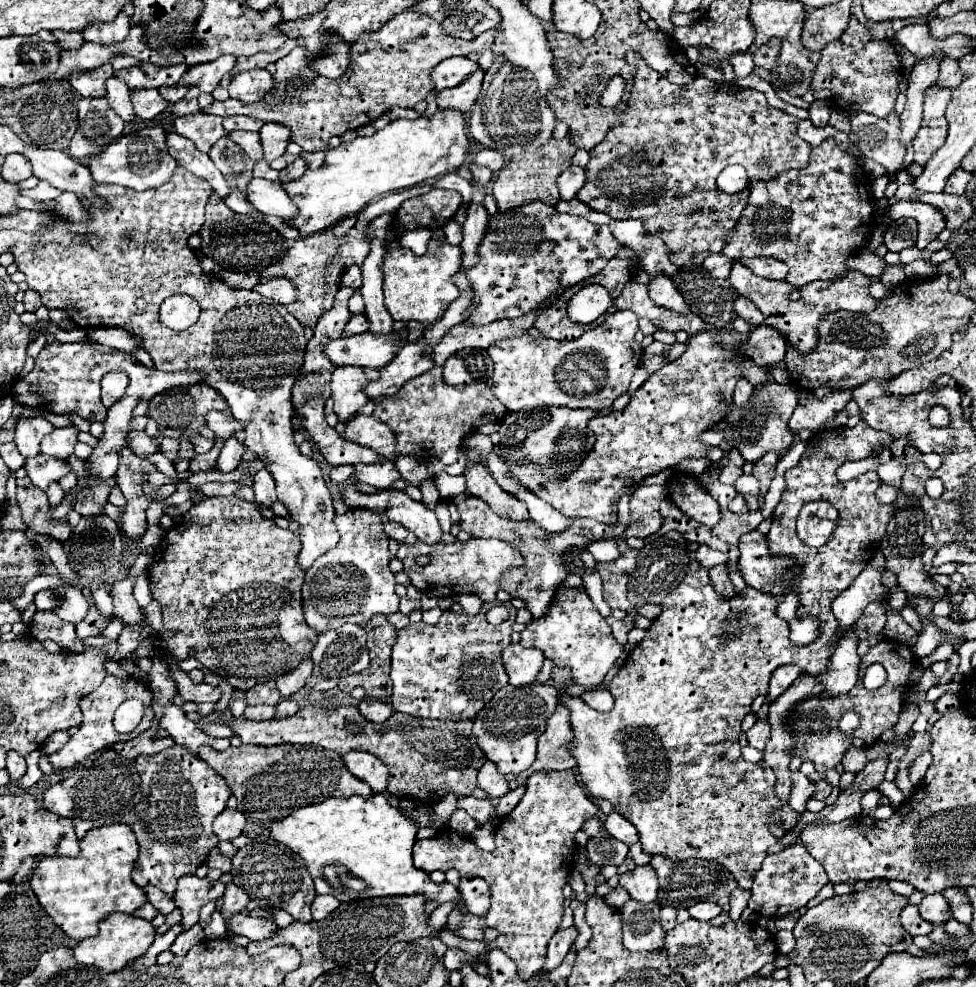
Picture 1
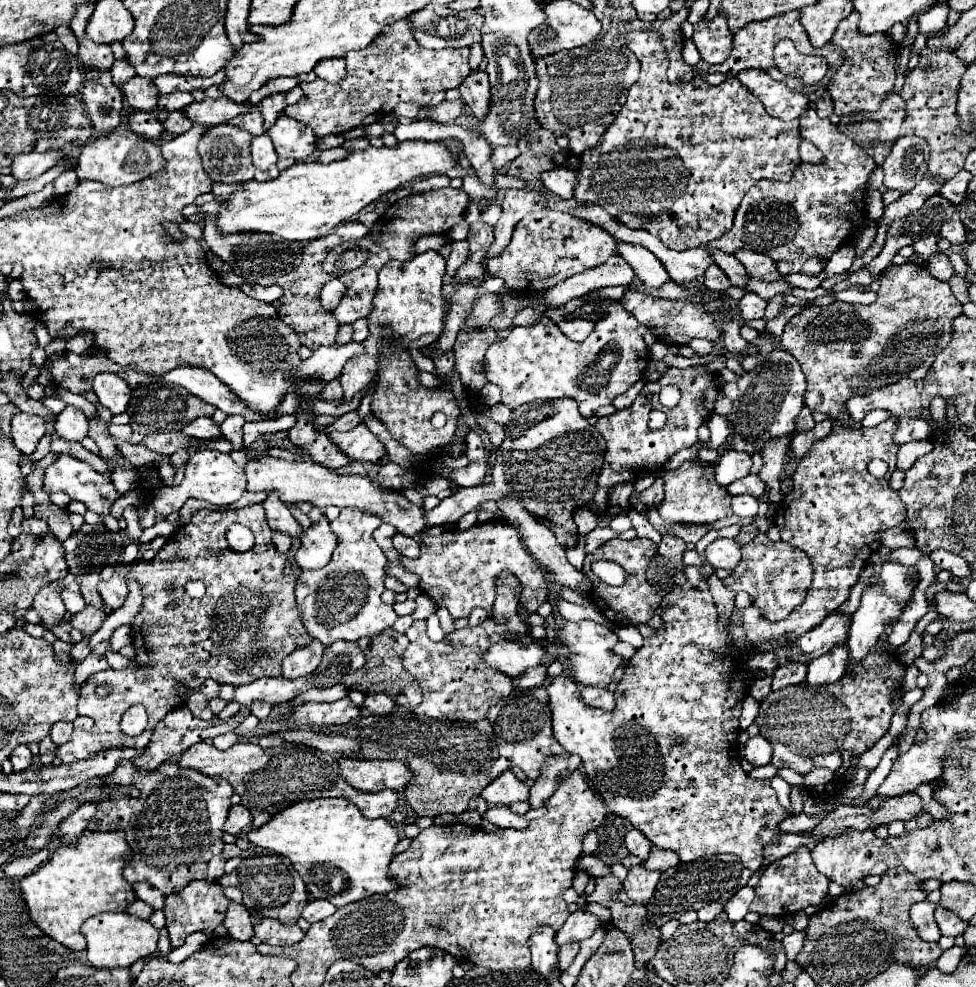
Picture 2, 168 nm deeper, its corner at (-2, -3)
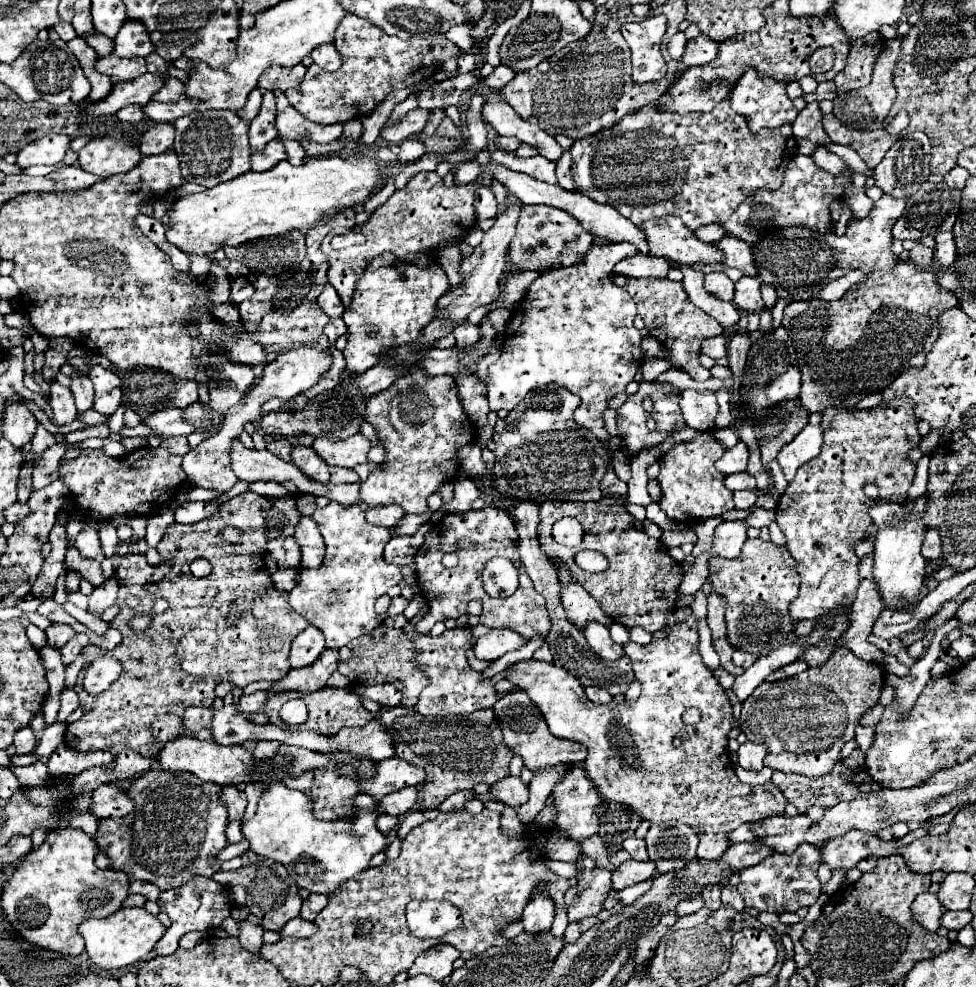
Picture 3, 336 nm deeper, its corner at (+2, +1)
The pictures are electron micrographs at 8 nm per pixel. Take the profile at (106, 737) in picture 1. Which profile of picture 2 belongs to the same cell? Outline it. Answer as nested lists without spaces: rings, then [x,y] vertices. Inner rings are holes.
[[[251,504],[245,508],[225,508],[225,510],[199,510],[189,524],[179,526],[169,538],[167,544],[155,554],[153,560],[141,560],[135,562],[133,568],[129,570],[127,578],[137,580],[141,584],[143,592],[143,606],[141,612],[133,618],[131,622],[131,636],[133,636],[133,648],[135,656],[129,660],[129,666],[121,672],[115,670],[103,670],[87,678],[87,682],[79,690],[79,716],[89,716],[95,720],[95,726],[87,732],[75,730],[71,734],[71,740],[61,744],[57,748],[57,756],[61,762],[71,764],[79,760],[87,760],[95,756],[101,750],[109,748],[135,748],[135,750],[145,750],[149,744],[149,738],[155,728],[155,724],[173,708],[181,706],[187,702],[187,698],[195,692],[199,692],[203,680],[213,678],[219,684],[231,684],[231,686],[243,686],[249,682],[255,682],[257,678],[265,676],[281,676],[281,662],[285,656],[289,656],[295,648],[301,648],[311,642],[309,632],[305,630],[297,602],[295,602],[295,582],[299,578],[299,568],[291,574],[285,576],[283,568],[287,562],[287,554],[279,554],[275,548],[265,548],[265,546],[255,546],[251,552],[233,552],[227,548],[225,542],[225,532],[233,522],[239,522],[243,526],[249,526],[249,530],[255,534],[257,544],[267,544],[267,537],[271,537],[272,530],[267,521],[263,518],[263,506],[261,504]],[[213,548],[221,548],[219,554],[213,554]],[[189,580],[201,580],[207,588],[203,598],[191,598],[185,592],[185,584]],[[167,586],[173,586],[175,590],[167,592]],[[175,602],[177,606],[167,610],[167,604]],[[99,684],[109,684],[113,690],[109,696],[97,696],[95,686]],[[135,704],[143,704],[147,714],[149,714],[149,724],[147,730],[141,736],[125,736],[119,728],[121,716]]]

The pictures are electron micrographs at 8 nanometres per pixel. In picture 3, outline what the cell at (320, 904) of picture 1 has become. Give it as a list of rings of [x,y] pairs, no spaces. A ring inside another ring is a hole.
[[[311,894],[307,900],[303,900],[303,906],[301,906],[301,918],[313,922],[315,916],[327,906],[327,898],[323,894]]]

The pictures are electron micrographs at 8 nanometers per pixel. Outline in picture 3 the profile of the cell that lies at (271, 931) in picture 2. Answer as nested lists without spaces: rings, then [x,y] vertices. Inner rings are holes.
[[[293,918],[293,920],[289,920],[287,924],[285,924],[285,928],[281,928],[281,938],[287,938],[287,936],[291,936],[291,938],[307,938],[307,936],[311,936],[313,932],[315,932],[317,928],[315,928],[315,924],[313,922],[307,922],[307,920],[303,920],[303,918]]]

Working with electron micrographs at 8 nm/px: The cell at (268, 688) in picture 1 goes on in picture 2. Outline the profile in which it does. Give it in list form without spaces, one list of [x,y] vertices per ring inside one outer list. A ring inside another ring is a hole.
[[[253,702],[253,704],[249,706],[249,710],[251,710],[251,714],[255,714],[259,720],[265,720],[265,718],[271,714],[273,706],[269,706],[267,702]]]

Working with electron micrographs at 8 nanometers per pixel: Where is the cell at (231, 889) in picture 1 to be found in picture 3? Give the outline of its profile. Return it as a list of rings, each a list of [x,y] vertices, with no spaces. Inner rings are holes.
[[[249,920],[239,922],[239,942],[243,948],[251,950],[253,954],[259,954],[259,948],[263,944],[261,936],[263,936],[263,928],[259,924],[253,924]]]

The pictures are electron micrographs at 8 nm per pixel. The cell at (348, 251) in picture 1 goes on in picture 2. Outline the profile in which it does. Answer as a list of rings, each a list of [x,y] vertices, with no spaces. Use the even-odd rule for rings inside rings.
[[[347,222],[347,224],[341,224],[337,228],[337,232],[329,234],[327,236],[315,239],[309,242],[303,248],[303,254],[301,254],[301,262],[295,270],[291,270],[291,274],[285,274],[285,278],[281,278],[281,288],[283,288],[283,296],[279,300],[273,302],[273,306],[277,308],[281,320],[289,326],[293,326],[293,330],[297,332],[299,340],[303,346],[315,350],[319,346],[333,346],[335,344],[335,336],[337,336],[337,330],[339,330],[339,322],[333,318],[331,312],[325,312],[321,302],[319,302],[319,290],[321,286],[329,280],[331,274],[325,274],[322,269],[322,263],[326,258],[329,251],[341,242],[345,240],[359,240],[363,238],[365,234],[369,232],[369,228],[365,228],[363,224],[359,222]]]

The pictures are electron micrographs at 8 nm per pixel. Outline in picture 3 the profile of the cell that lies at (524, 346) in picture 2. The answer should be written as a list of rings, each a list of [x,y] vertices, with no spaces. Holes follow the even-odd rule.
[[[627,242],[621,244],[595,244],[585,262],[579,266],[569,266],[561,270],[553,270],[549,274],[541,274],[531,288],[527,290],[525,298],[513,310],[513,318],[505,328],[505,342],[503,352],[495,364],[489,366],[489,384],[487,384],[487,398],[491,410],[513,410],[517,402],[525,398],[527,392],[541,388],[545,384],[557,382],[565,386],[569,392],[581,398],[581,406],[575,412],[575,420],[589,428],[601,442],[607,444],[609,434],[603,426],[603,410],[607,408],[607,400],[617,392],[623,392],[625,386],[633,380],[637,368],[642,362],[641,332],[633,326],[633,318],[637,316],[637,308],[629,292],[611,280],[613,266],[623,260],[625,256],[637,254],[635,246]]]

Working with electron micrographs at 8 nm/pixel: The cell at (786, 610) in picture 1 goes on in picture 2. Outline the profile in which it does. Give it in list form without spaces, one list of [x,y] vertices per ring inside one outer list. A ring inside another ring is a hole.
[[[759,534],[743,546],[743,560],[729,572],[723,584],[733,592],[747,592],[753,600],[753,606],[761,608],[765,620],[777,622],[803,602],[811,584],[811,574],[811,562],[809,558],[805,558],[805,554],[801,554],[801,550],[785,542],[771,542],[765,534]]]

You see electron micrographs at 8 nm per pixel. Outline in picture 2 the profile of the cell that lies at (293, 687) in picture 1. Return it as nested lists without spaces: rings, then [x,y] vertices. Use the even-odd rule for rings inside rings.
[[[313,640],[311,644],[303,648],[297,648],[293,654],[289,654],[283,660],[283,676],[289,680],[295,680],[295,678],[311,674],[319,666],[323,650],[325,646],[321,646],[321,642],[317,640]]]

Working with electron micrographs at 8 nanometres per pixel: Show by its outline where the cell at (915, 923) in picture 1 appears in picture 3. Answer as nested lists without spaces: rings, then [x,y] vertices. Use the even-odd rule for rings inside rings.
[[[929,892],[919,894],[911,906],[913,920],[919,922],[921,926],[925,926],[929,932],[937,932],[937,928],[941,926],[939,918],[943,916],[943,912],[945,912],[945,908],[939,904],[937,896],[929,894]]]

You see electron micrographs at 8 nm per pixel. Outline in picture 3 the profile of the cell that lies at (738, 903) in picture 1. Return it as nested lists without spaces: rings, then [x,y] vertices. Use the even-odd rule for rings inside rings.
[[[733,884],[723,886],[723,890],[721,890],[721,902],[723,902],[723,904],[731,904],[737,912],[741,912],[741,910],[745,908],[743,898],[741,898],[741,894],[739,894],[737,886],[733,886]]]

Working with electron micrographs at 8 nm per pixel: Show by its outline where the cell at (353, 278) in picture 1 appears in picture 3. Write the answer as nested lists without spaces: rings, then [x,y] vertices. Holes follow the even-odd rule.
[[[325,284],[323,292],[317,298],[317,304],[325,310],[325,314],[329,318],[337,318],[337,316],[341,316],[345,312],[345,308],[341,304],[341,298],[337,296],[337,292],[335,292],[335,288],[331,284]]]

